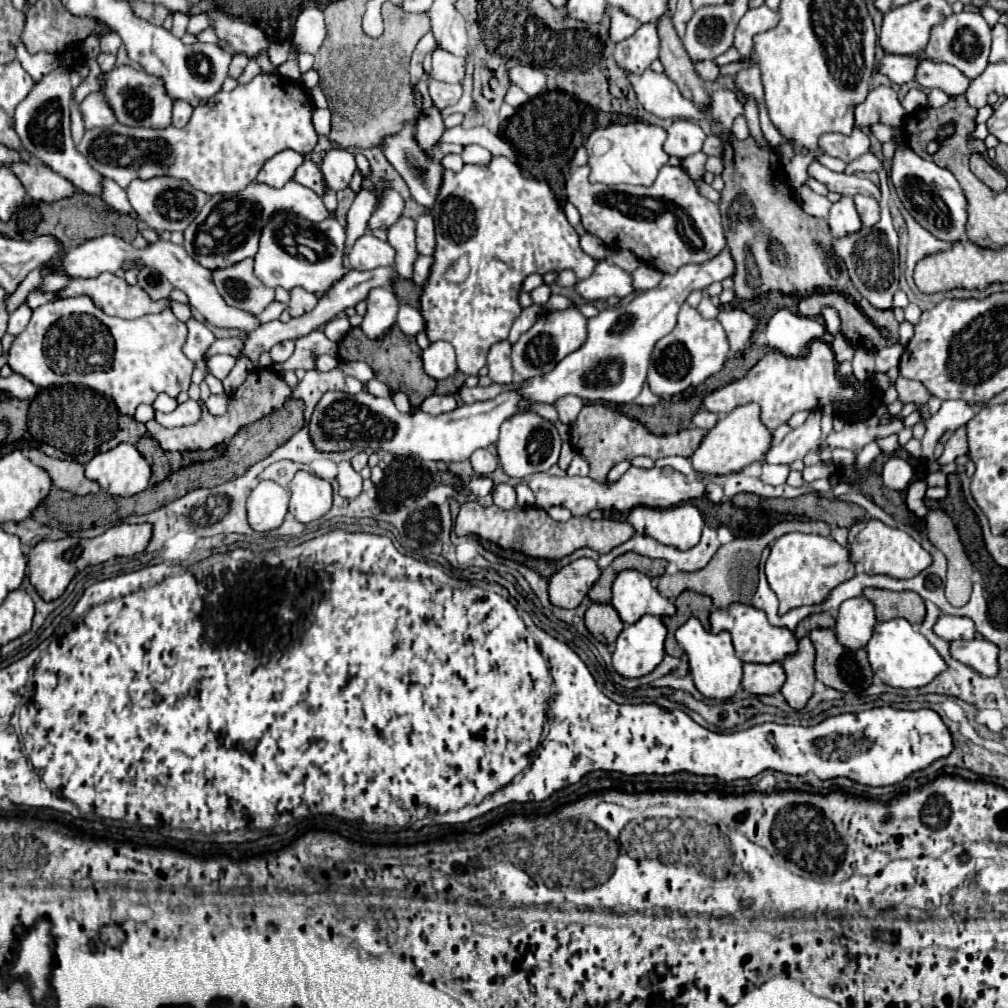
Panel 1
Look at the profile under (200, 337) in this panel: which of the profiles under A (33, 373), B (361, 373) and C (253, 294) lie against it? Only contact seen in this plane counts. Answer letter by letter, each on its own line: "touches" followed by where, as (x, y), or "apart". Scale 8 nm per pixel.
A: touches (183, 344)
B: apart
C: apart

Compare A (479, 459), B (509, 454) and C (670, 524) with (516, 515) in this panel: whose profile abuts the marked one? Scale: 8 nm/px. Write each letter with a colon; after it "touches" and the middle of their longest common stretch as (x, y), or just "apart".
A: apart
B: apart
C: touches (631, 525)

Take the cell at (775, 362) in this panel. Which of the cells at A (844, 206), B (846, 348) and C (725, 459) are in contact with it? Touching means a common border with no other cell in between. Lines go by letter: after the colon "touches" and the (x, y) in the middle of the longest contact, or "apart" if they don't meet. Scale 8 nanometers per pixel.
A: apart
B: touches (833, 353)
C: touches (760, 413)

